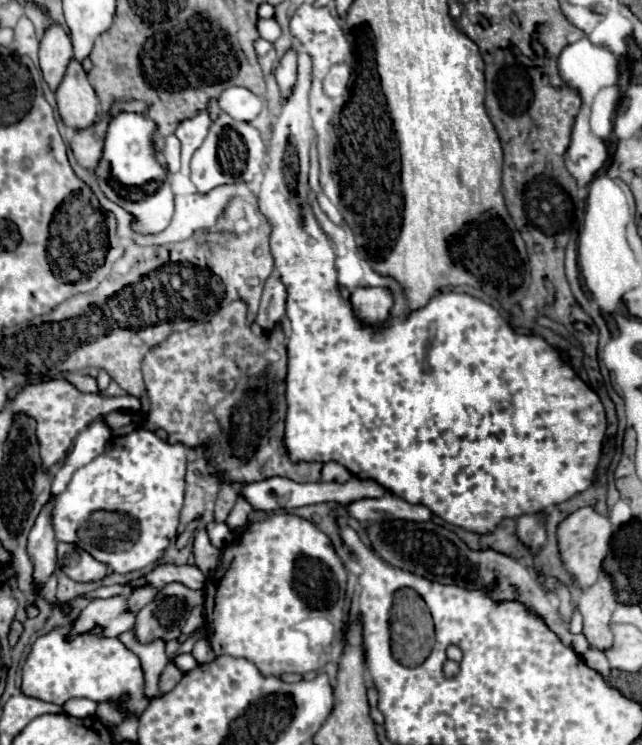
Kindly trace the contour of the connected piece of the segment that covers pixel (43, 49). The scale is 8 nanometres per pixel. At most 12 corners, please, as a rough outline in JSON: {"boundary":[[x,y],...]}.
{"boundary":[[52,21],[40,39],[40,67],[52,91],[70,61],[70,35]]}

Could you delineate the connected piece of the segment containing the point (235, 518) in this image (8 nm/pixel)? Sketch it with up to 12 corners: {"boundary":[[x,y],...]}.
{"boundary":[[238,497],[226,517],[226,525],[234,531],[248,523],[250,505]]}

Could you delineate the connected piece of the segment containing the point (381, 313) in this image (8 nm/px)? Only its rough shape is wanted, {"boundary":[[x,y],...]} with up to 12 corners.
{"boundary":[[356,287],[350,295],[362,321],[386,321],[394,295],[386,287]]}

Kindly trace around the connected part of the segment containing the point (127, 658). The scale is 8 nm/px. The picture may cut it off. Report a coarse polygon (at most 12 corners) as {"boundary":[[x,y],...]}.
{"boundary":[[72,621],[34,641],[22,693],[86,697],[140,717],[140,659],[102,627]]}

